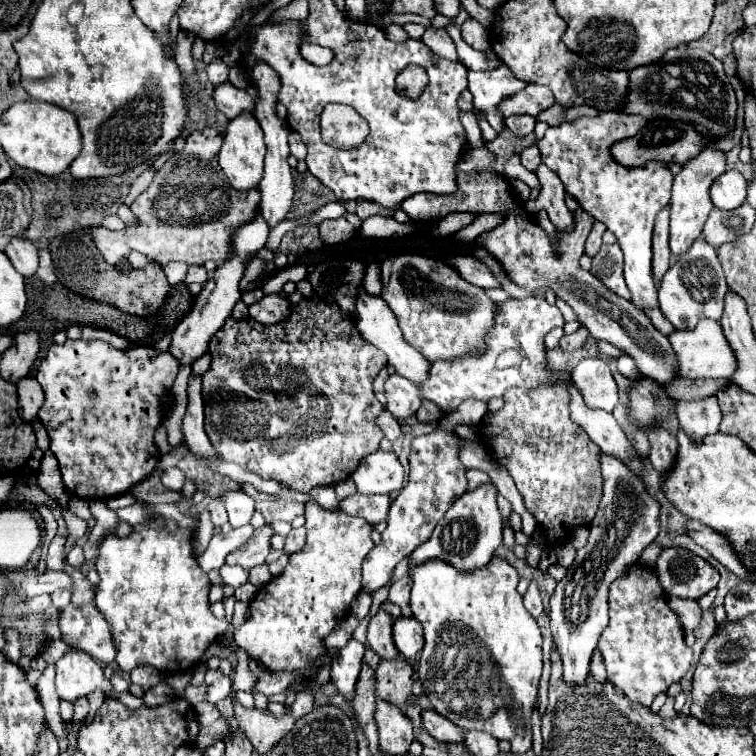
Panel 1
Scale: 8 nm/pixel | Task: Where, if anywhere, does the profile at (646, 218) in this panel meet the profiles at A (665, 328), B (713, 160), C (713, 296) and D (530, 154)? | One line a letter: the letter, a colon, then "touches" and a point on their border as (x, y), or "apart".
A: touches (650, 307)
B: touches (671, 189)
C: touches (657, 295)
D: touches (540, 152)

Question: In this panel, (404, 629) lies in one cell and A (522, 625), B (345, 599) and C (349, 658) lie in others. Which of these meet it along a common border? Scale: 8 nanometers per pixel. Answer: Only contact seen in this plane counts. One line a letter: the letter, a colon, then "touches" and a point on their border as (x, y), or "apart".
A: touches (423, 634)
B: apart
C: apart

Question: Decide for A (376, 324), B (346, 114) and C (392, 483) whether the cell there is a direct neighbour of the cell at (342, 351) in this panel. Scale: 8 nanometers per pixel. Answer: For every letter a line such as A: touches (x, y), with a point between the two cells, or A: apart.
A: touches (369, 341)
B: apart
C: touches (360, 461)

